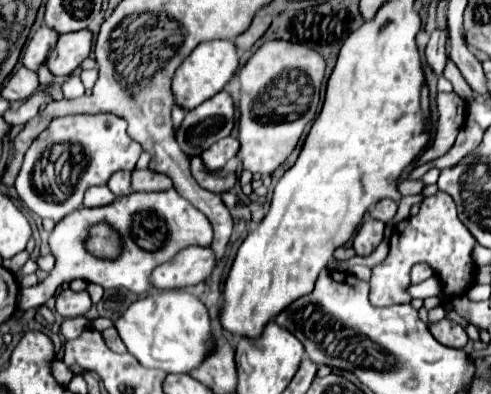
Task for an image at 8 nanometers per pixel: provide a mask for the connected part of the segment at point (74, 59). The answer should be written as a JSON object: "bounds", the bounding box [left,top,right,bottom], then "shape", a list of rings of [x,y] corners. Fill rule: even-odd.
{"bounds":[46,30,92,76],"shape":[[[78,30],[60,34],[56,48],[52,50],[46,66],[54,76],[70,76],[92,52],[92,32]]]}

